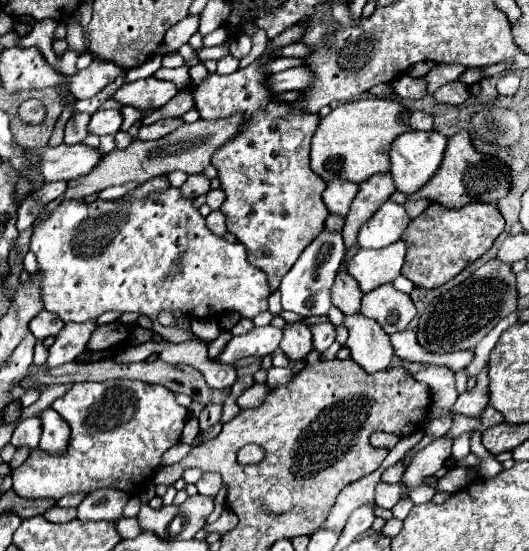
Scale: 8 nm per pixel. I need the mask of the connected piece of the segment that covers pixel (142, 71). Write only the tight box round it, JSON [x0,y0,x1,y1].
[125,54,162,82]

